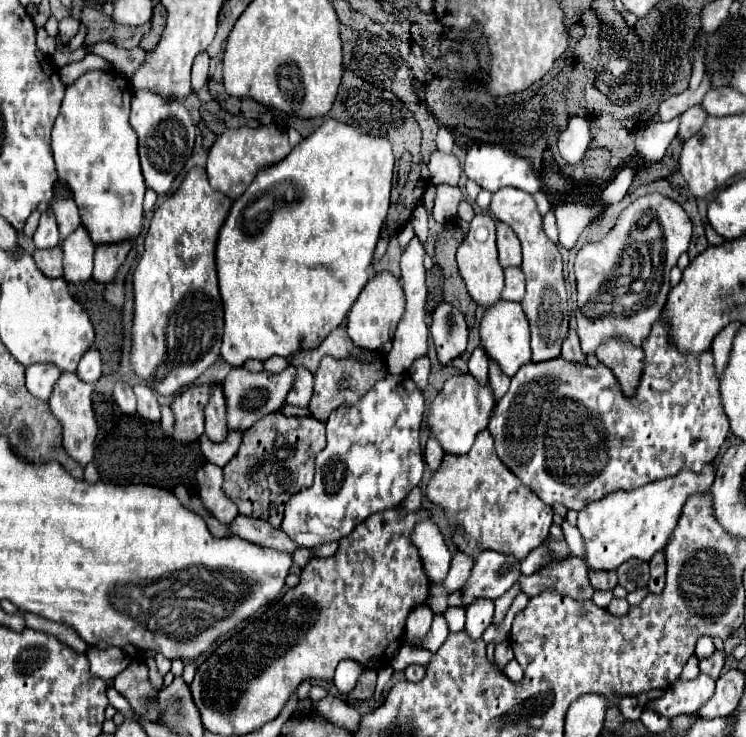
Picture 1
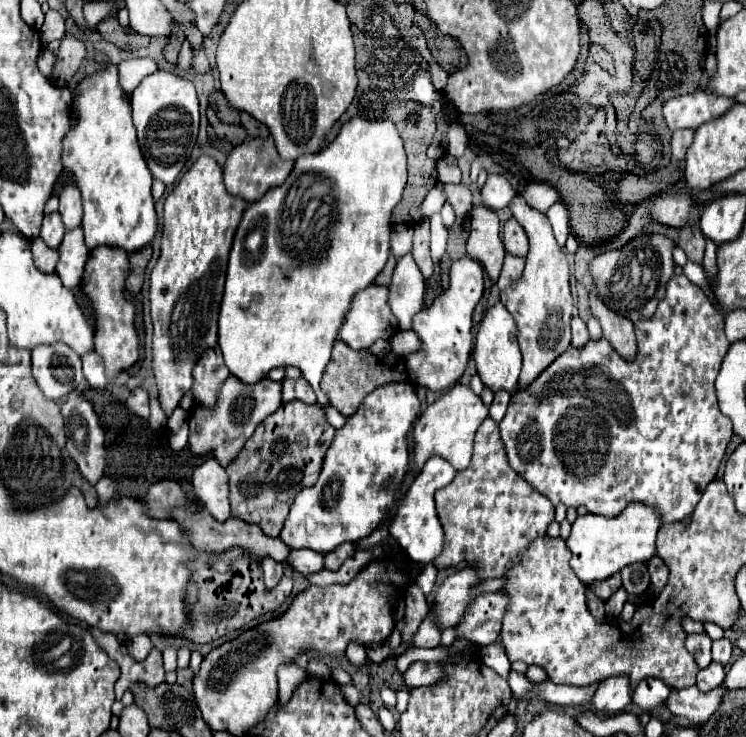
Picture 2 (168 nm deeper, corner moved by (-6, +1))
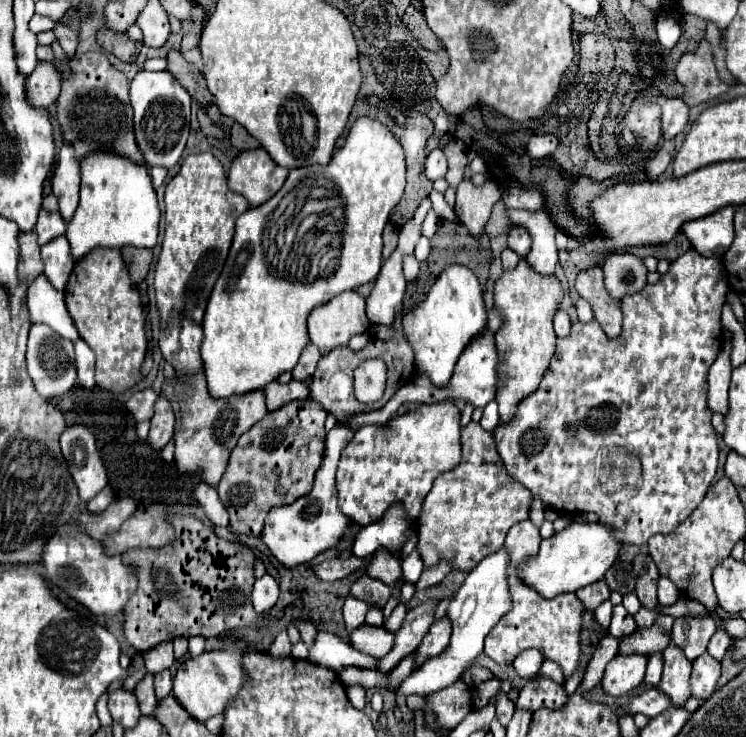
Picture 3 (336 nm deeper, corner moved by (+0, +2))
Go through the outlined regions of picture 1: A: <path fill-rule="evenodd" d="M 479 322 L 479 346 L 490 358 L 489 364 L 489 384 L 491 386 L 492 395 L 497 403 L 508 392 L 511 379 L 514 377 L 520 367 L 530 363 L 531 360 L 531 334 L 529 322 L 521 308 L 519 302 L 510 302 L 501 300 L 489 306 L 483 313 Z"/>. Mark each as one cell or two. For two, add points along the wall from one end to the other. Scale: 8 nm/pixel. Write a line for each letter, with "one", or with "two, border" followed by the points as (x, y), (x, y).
A: two, border (491, 363), (493, 362), (510, 379)

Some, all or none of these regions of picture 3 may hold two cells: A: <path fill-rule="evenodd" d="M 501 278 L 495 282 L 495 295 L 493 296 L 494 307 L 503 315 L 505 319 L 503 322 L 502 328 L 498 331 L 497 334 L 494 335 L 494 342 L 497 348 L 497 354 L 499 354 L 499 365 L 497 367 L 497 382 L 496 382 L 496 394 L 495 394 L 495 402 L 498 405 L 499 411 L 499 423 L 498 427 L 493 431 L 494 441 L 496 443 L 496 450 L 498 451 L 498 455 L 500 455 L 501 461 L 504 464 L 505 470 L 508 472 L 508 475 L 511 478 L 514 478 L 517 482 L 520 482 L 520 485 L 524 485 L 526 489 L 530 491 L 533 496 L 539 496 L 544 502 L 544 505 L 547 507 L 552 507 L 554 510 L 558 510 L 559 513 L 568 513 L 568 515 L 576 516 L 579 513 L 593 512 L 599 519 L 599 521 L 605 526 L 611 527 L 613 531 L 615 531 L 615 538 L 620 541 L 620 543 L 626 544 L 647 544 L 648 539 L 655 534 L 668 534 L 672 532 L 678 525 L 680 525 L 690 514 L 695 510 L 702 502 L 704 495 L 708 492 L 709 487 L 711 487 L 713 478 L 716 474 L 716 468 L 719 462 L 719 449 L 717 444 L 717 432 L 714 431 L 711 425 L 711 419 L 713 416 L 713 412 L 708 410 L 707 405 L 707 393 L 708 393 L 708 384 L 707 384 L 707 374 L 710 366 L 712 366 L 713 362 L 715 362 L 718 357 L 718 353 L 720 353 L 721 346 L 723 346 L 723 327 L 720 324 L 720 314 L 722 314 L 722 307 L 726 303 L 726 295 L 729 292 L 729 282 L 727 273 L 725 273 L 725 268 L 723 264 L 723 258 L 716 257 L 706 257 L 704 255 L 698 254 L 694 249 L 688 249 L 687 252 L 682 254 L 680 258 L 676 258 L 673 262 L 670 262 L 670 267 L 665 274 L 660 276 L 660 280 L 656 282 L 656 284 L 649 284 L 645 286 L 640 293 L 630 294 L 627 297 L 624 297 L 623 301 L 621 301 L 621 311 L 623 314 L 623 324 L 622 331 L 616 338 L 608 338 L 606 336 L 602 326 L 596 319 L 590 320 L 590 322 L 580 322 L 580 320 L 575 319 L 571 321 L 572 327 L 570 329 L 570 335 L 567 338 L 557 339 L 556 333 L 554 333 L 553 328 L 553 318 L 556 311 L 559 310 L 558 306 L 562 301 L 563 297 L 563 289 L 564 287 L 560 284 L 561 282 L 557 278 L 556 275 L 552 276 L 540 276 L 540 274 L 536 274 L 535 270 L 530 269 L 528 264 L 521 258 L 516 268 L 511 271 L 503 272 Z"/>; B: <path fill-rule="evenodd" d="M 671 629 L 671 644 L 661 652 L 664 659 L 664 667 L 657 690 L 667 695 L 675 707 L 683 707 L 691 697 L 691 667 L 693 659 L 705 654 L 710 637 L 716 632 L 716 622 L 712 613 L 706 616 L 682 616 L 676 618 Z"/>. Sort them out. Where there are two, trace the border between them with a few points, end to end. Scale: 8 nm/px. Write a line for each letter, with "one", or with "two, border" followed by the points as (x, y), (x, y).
A: two, border (557, 339), (547, 370), (536, 389), (519, 403), (509, 422), (499, 423)
B: two, border (671, 643), (681, 653), (691, 661)

